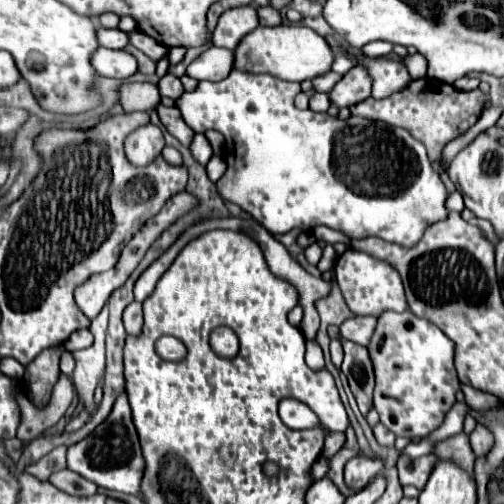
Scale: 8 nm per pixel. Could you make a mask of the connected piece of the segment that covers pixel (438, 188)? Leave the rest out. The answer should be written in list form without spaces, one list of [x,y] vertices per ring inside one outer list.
[[[232,69],[226,79],[218,83],[200,81],[194,91],[184,93],[176,101],[186,125],[194,133],[214,129],[226,139],[228,169],[216,183],[218,193],[226,201],[240,205],[248,215],[270,229],[272,235],[288,233],[292,229],[310,231],[314,225],[326,225],[354,239],[380,237],[402,247],[416,245],[428,225],[446,219],[448,211],[444,201],[448,191],[440,173],[432,167],[426,147],[418,139],[414,139],[406,129],[392,127],[384,121],[372,121],[356,115],[342,121],[328,113],[296,109],[294,97],[298,93],[300,83]]]

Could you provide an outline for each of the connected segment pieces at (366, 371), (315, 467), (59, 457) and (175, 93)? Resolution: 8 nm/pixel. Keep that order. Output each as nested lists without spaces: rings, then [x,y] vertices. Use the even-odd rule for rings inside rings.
[[[334,331],[334,339],[338,339],[342,343],[342,349],[344,349],[342,371],[348,377],[350,389],[352,389],[352,393],[356,397],[356,403],[358,403],[362,415],[368,415],[368,411],[374,407],[374,403],[372,403],[374,365],[370,361],[370,353],[368,353],[366,347],[342,339],[338,331]]]
[[[320,457],[314,462],[311,467],[310,475],[316,481],[323,478],[328,471],[328,459],[325,457]]]
[[[58,447],[54,451],[50,451],[46,457],[42,457],[38,463],[32,463],[30,467],[26,467],[26,471],[30,475],[36,475],[40,481],[48,481],[52,473],[66,469],[66,447]]]
[[[168,73],[164,79],[159,80],[158,89],[160,89],[162,97],[170,97],[174,101],[184,93],[184,87],[182,87],[180,79],[174,77],[172,73]]]

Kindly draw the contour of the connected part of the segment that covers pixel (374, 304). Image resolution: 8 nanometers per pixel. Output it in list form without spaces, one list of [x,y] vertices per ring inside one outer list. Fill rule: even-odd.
[[[348,249],[344,255],[338,257],[334,273],[336,273],[336,283],[342,289],[342,297],[354,315],[378,317],[384,311],[402,313],[408,309],[402,279],[398,277],[398,271],[390,267],[388,263],[378,261],[376,257],[368,257],[368,253]]]

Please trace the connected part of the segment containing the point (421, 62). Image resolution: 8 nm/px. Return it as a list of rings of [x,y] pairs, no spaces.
[[[392,52],[390,55],[387,55],[387,57],[404,61],[412,79],[425,77],[425,74],[427,73],[427,60],[420,53],[415,53],[413,55],[408,55],[405,58],[401,58]]]

